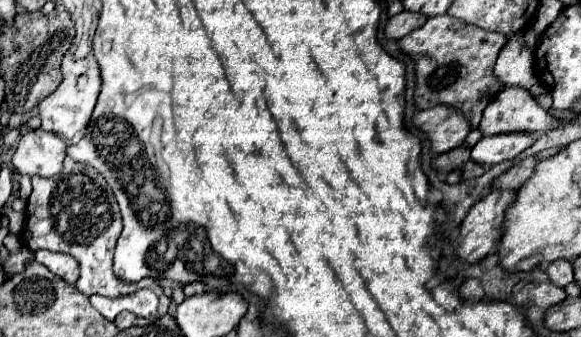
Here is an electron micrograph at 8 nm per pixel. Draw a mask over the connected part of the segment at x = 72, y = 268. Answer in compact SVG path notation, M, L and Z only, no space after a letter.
M41 249L41 251L35 253L35 259L67 283L75 283L77 277L79 277L79 263L71 255L51 253L51 251Z

